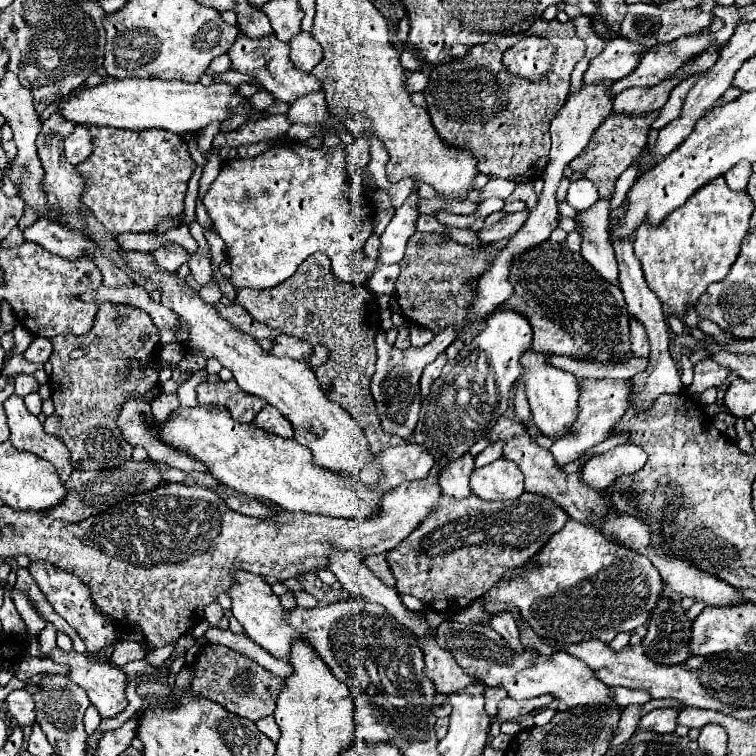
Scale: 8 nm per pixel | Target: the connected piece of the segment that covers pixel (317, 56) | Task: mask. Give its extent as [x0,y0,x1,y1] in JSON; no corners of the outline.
[290,32,322,72]

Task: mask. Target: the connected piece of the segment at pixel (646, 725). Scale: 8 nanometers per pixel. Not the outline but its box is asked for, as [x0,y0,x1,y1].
[638,706,682,734]

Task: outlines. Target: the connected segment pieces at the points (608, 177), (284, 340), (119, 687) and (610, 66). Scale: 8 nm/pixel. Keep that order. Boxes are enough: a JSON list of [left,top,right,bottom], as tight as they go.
[[570,110,660,200],[270,334,312,360],[50,648,128,718],[584,36,644,82]]

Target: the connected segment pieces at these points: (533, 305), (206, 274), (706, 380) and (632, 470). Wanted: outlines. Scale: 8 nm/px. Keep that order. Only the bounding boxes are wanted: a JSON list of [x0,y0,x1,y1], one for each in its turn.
[[500,242,630,360],[188,252,214,286],[690,358,730,394],[580,444,648,490]]

